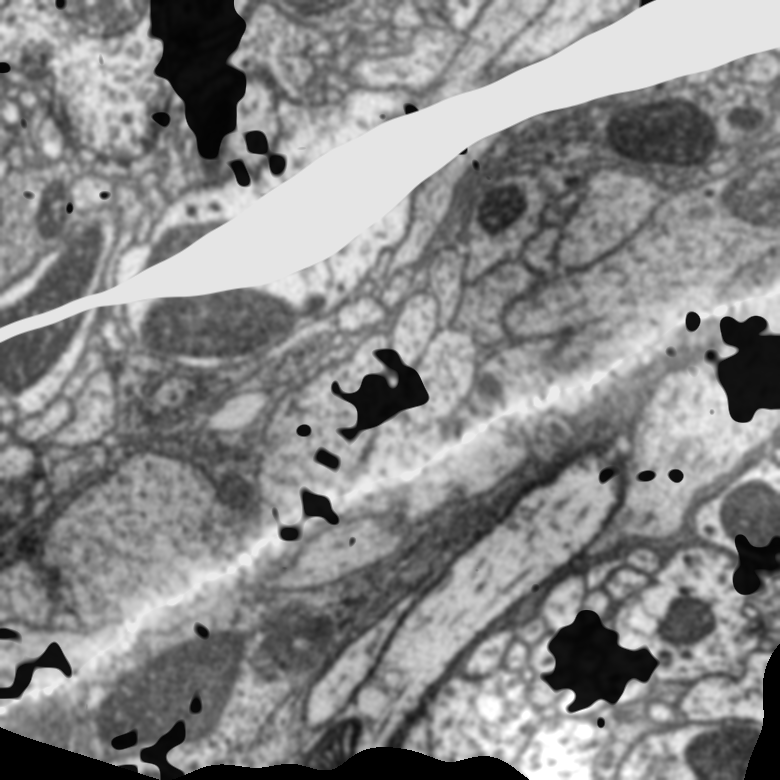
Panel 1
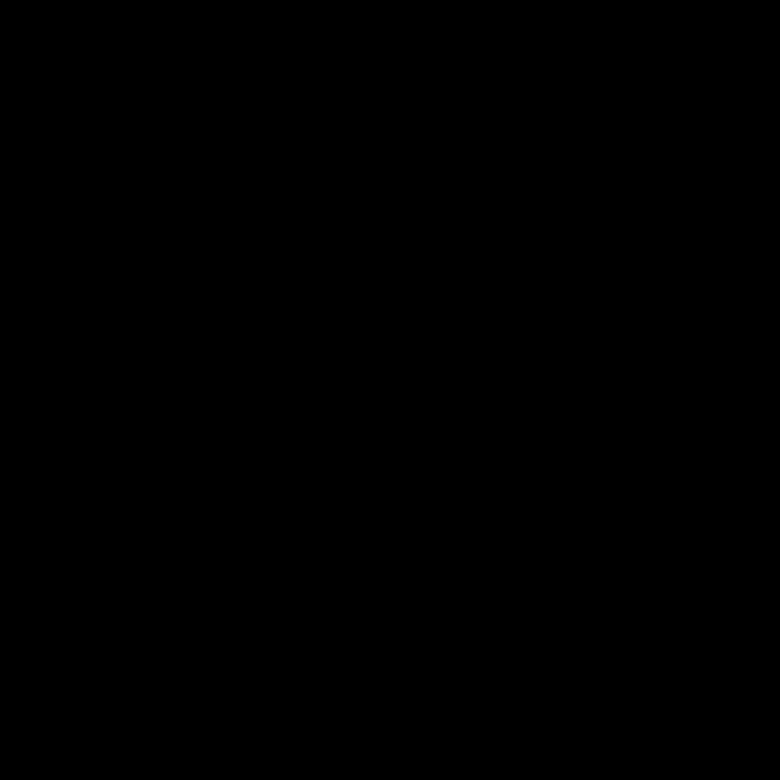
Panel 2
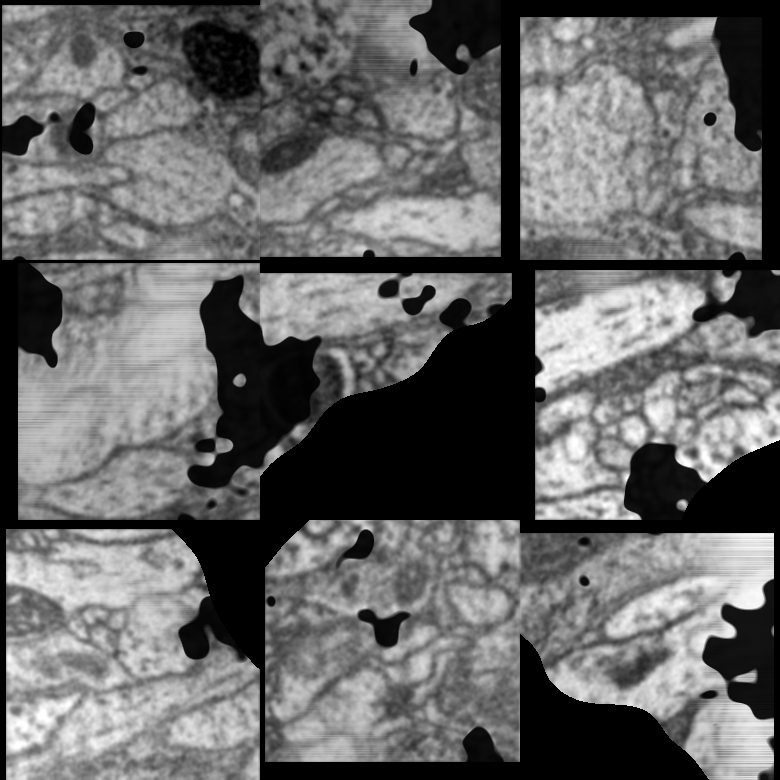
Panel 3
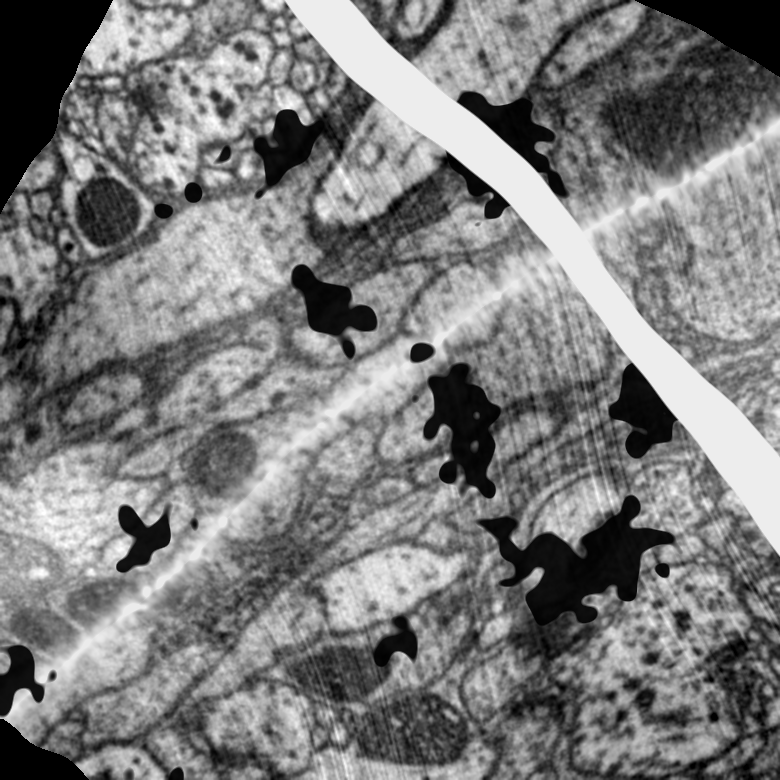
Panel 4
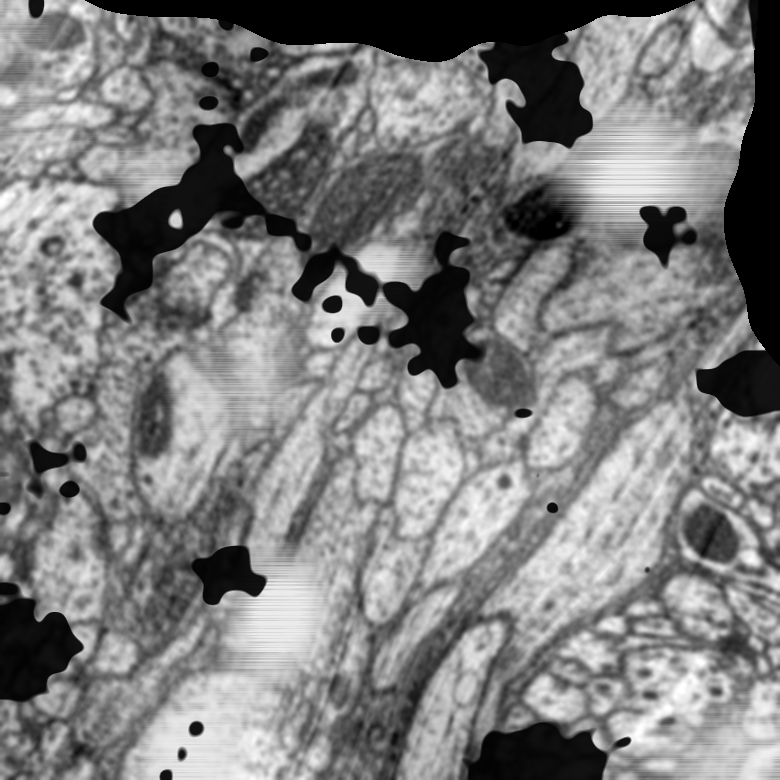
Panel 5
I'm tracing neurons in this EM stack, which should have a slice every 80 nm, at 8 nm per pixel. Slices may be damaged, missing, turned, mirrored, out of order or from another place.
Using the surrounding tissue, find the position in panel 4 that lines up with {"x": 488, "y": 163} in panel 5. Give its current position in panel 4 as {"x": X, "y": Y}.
{"x": 184, "y": 642}

